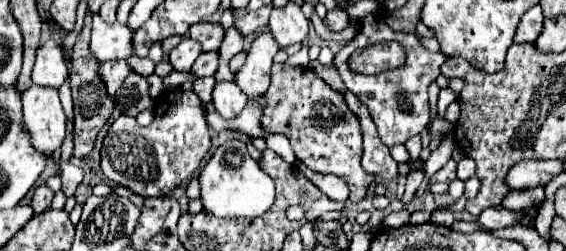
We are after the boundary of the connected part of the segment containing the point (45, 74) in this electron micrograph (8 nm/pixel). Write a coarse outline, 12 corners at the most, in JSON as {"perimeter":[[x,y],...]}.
{"perimeter":[[48,40],[38,48],[32,82],[60,88],[68,78],[62,48]]}

